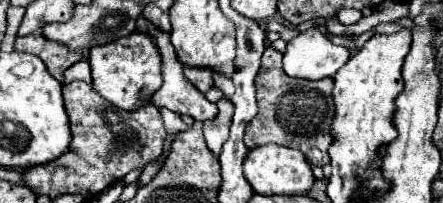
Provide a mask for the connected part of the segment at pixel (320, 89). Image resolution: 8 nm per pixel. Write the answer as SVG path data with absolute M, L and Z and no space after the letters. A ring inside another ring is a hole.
M267 47L261 59L261 69L255 77L257 89L257 105L259 113L245 129L245 145L247 149L255 149L259 145L277 143L283 147L297 149L305 155L311 165L327 165L329 163L329 125L335 117L333 107L333 79L327 81L295 81L287 77L281 69L281 53L273 47Z

